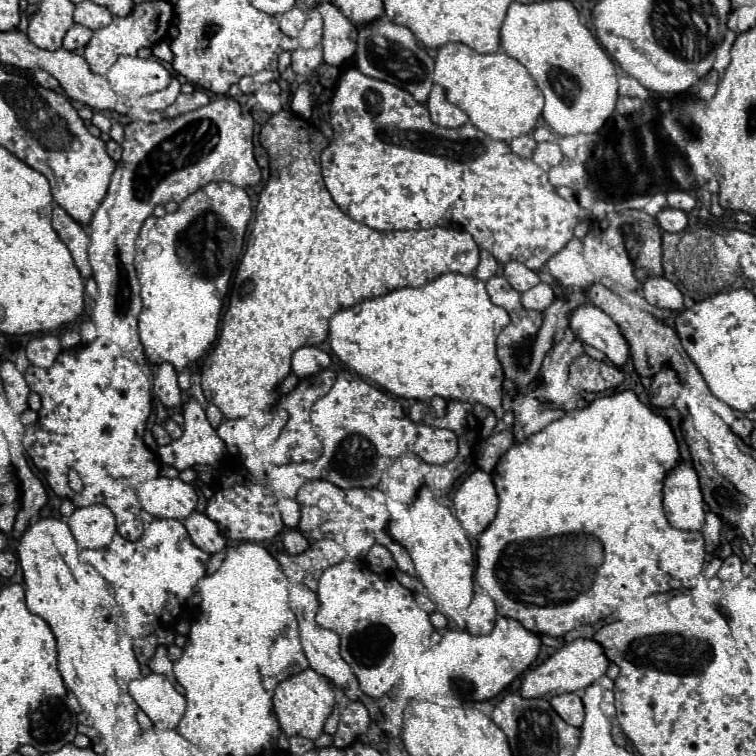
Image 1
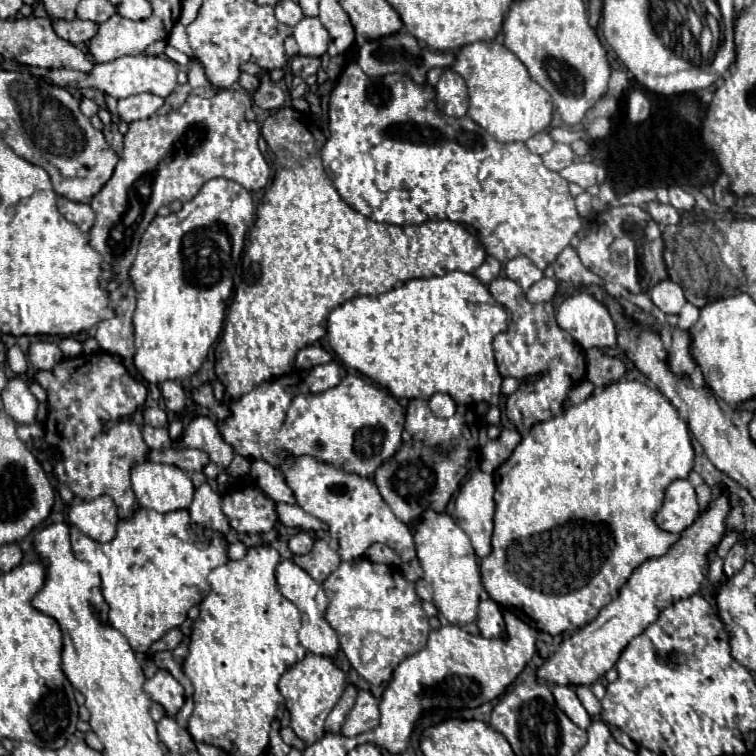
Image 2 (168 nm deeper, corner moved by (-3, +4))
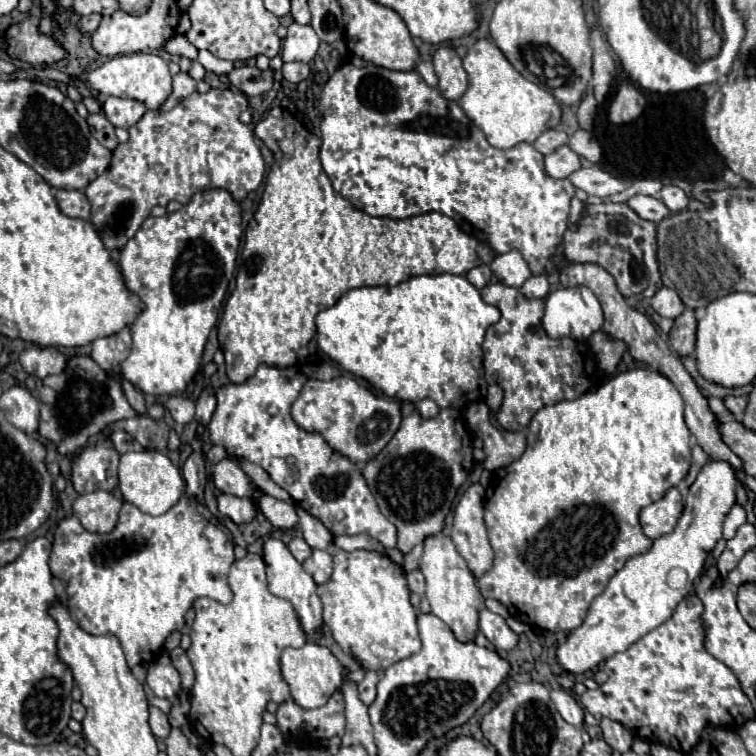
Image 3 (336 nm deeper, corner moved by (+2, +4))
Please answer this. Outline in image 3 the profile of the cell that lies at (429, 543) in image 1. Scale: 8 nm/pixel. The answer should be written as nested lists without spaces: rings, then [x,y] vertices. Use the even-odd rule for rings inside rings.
[[[439,533],[439,535],[427,537],[423,545],[425,549],[423,549],[419,569],[427,581],[425,595],[431,603],[431,611],[449,625],[449,629],[461,643],[475,641],[475,633],[479,631],[477,615],[479,615],[479,605],[481,605],[481,593],[479,593],[475,577],[471,575],[465,559],[457,553],[451,537]]]

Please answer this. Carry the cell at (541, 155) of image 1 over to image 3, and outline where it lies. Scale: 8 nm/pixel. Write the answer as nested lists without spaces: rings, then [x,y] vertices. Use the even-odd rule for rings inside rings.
[[[567,145],[559,147],[555,153],[545,157],[545,171],[555,179],[567,179],[581,167],[581,157],[573,153]]]

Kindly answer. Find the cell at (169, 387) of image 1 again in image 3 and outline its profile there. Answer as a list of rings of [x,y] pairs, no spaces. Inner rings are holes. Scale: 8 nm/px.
[[[173,395],[173,397],[169,397],[165,401],[165,407],[171,413],[171,417],[181,425],[191,423],[195,419],[195,403],[193,403],[193,399],[185,399],[181,395]]]

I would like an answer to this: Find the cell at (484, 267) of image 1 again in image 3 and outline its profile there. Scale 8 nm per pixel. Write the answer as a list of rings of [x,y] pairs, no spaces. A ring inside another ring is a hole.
[[[479,265],[479,267],[475,267],[475,269],[471,269],[465,277],[477,287],[477,289],[483,289],[489,281],[491,281],[491,269],[489,269],[489,265]]]

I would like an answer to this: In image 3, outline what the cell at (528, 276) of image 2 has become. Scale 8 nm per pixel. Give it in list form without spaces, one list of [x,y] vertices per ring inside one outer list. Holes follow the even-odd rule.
[[[509,251],[509,253],[497,255],[491,261],[491,271],[499,279],[499,283],[503,283],[507,287],[517,287],[517,289],[531,277],[529,265],[525,263],[525,259],[519,251]]]

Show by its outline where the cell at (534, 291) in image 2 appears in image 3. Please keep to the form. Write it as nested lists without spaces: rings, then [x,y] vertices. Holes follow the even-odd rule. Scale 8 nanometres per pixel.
[[[533,275],[533,277],[529,277],[529,279],[521,285],[521,291],[523,291],[523,295],[535,297],[535,299],[547,297],[547,293],[549,293],[547,277],[545,277],[545,275]]]

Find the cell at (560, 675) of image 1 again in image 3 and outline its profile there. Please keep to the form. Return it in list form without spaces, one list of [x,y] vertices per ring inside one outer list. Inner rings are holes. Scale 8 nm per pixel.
[[[709,461],[701,467],[697,479],[689,487],[685,509],[675,529],[669,535],[655,539],[647,553],[631,557],[625,567],[611,577],[605,591],[591,603],[583,625],[575,629],[563,645],[559,645],[557,659],[565,671],[577,675],[585,673],[611,655],[625,651],[631,643],[671,617],[679,601],[693,591],[694,582],[703,572],[709,551],[721,539],[723,519],[735,505],[735,487],[735,469],[727,461]],[[673,567],[687,571],[689,585],[685,589],[677,591],[667,585],[667,573]]]

